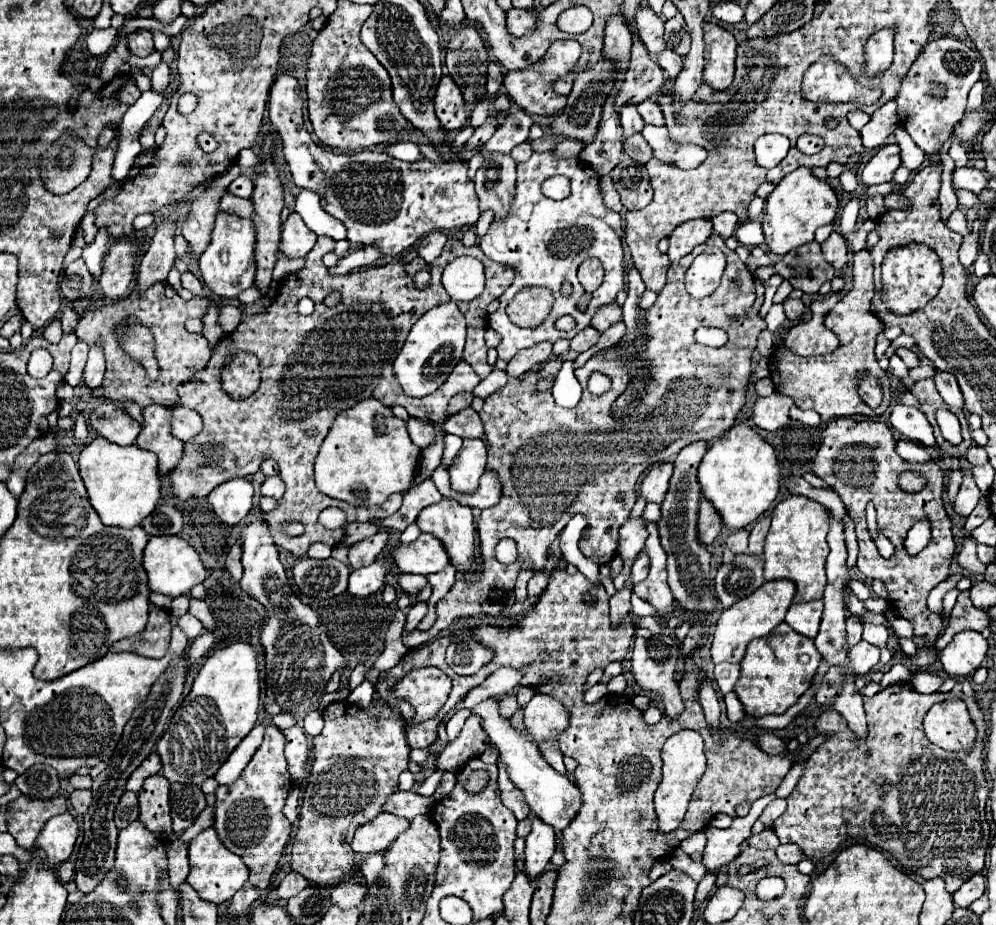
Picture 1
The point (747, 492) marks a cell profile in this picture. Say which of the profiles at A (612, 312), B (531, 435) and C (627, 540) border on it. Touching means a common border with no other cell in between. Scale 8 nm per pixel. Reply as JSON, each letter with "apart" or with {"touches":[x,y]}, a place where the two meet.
{"A":"apart","B":{"touches":[725,431]},"C":"apart"}

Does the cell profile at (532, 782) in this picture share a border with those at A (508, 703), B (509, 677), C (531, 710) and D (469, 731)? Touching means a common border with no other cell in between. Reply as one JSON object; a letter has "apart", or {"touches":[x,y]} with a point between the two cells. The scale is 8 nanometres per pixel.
{"A":{"touches":[501,711]},"B":{"touches":[485,699]},"C":{"touches":[546,760]},"D":{"touches":[481,726]}}

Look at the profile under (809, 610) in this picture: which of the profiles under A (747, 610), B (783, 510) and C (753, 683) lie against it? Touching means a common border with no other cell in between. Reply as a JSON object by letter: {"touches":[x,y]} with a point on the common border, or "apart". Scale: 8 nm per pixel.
{"A":{"touches":[786,612]},"B":{"touches":[807,601]},"C":{"touches":[797,631]}}

